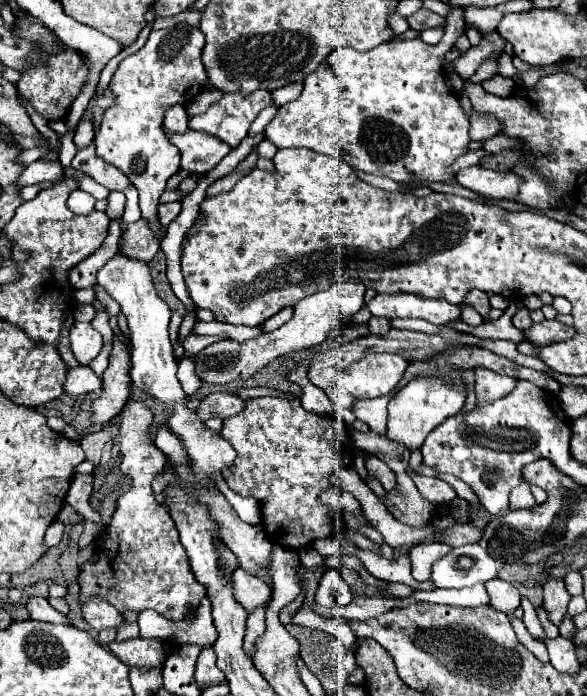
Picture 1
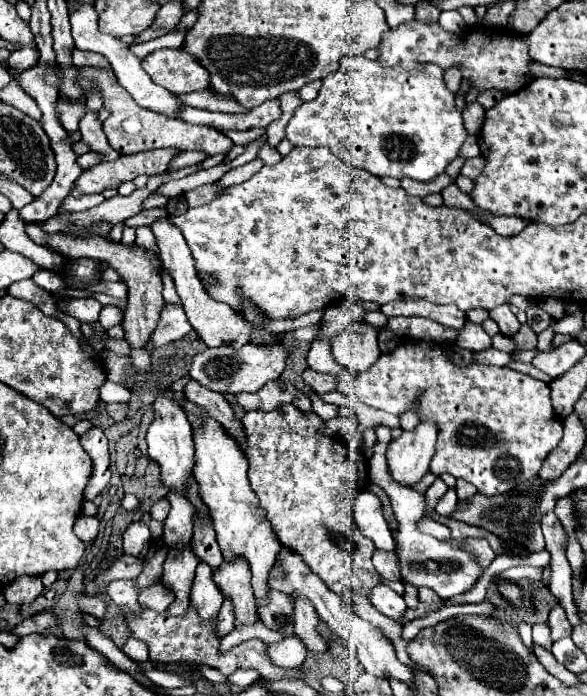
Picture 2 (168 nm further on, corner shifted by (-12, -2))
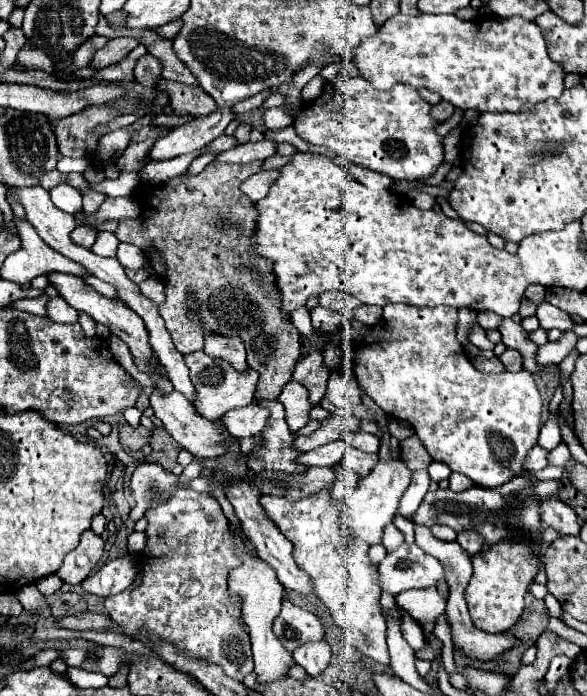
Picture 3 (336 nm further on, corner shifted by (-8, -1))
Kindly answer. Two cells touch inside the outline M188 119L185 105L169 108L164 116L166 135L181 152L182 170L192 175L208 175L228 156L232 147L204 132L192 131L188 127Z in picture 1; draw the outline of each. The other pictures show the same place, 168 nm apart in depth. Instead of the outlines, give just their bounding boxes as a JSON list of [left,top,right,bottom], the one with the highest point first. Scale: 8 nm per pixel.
[[164,105,189,135],[165,129,232,175]]

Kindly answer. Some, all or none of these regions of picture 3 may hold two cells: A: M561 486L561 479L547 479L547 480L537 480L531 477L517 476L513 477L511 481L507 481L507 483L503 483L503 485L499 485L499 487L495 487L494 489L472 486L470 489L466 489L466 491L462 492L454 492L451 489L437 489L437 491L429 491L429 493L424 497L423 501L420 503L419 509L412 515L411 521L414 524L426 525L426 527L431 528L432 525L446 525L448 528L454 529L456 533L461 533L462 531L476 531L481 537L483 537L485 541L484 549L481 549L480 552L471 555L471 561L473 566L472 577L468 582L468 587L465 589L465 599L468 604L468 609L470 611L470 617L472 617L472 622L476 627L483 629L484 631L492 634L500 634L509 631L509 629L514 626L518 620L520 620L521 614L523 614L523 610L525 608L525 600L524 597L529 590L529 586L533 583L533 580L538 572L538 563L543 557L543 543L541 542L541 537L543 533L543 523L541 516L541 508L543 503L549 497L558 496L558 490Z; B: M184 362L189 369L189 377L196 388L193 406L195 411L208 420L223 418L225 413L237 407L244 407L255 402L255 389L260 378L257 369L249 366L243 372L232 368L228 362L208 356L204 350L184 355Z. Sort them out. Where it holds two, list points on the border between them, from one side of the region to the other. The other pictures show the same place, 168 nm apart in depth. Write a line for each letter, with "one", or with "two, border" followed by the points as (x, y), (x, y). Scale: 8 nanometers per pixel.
A: two, border (486, 545), (494, 544), (500, 540), (525, 538), (539, 559)
B: one

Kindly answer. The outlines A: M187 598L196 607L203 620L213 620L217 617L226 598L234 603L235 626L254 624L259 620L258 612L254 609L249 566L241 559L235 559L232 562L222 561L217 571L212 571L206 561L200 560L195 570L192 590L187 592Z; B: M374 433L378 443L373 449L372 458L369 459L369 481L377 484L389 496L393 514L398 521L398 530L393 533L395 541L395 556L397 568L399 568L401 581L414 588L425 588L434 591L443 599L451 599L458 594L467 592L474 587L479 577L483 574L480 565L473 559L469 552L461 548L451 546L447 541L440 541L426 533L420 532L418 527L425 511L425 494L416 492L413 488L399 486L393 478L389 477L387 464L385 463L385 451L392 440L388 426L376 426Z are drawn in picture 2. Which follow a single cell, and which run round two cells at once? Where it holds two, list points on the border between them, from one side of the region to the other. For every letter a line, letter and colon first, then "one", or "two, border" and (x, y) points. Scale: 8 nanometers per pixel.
A: two, border (213, 571), (212, 580), (219, 591), (226, 597)
B: one

